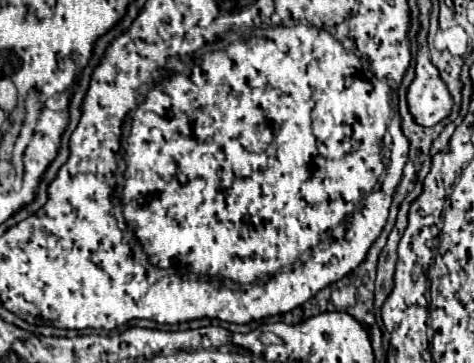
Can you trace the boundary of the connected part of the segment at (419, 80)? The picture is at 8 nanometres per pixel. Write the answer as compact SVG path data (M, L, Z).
M419 41L415 79L407 89L407 105L415 123L421 127L433 127L451 113L451 95L437 67L427 57L425 41Z

